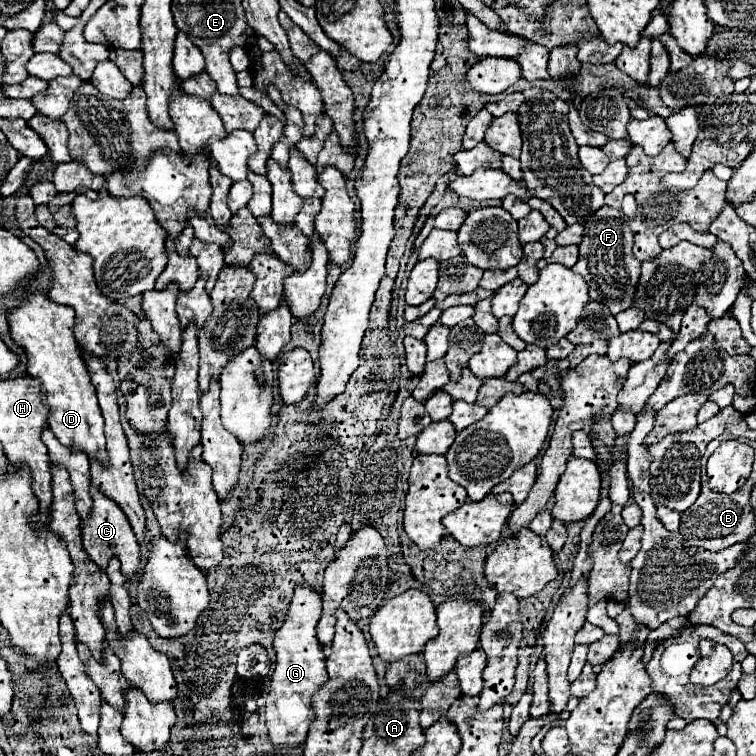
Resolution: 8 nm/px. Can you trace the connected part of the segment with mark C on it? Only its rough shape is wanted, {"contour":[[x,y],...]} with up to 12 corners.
{"contour":[[95,485],[83,547],[101,569],[117,555],[123,575],[139,567],[127,515]]}

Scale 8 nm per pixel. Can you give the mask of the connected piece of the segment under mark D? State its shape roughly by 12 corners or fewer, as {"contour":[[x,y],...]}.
{"contour":[[29,289],[7,313],[63,445],[107,461],[75,311]]}

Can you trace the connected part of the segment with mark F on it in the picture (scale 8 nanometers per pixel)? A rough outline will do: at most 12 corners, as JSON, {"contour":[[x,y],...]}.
{"contour":[[623,211],[587,219],[579,261],[589,297],[633,307],[641,275]]}

